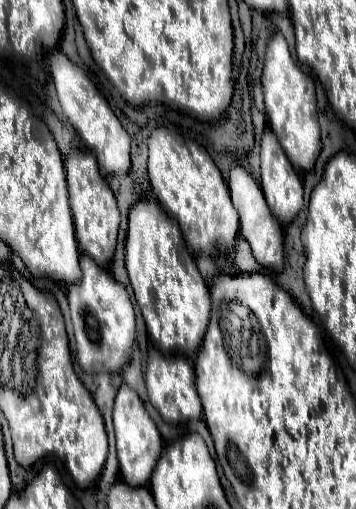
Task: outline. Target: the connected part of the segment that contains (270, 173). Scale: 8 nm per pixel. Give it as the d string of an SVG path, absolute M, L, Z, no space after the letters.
M266 127L264 135L262 135L262 143L260 143L260 161L262 161L262 177L260 177L260 185L264 191L264 197L268 201L268 207L272 209L274 217L278 217L280 223L290 223L302 209L302 201L304 201L304 191L302 191L302 183L298 173L294 171L292 163L286 159L286 153L282 151L282 145L278 143L276 135L270 131L270 127Z

